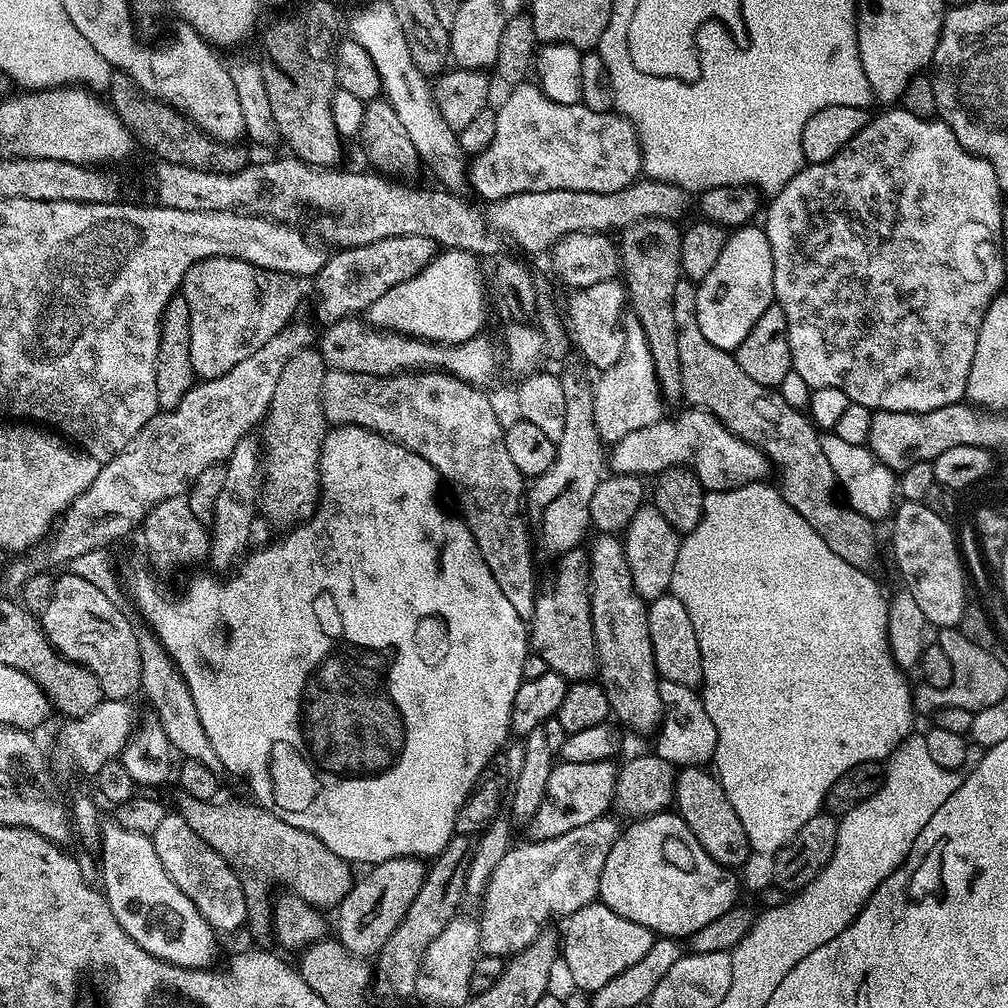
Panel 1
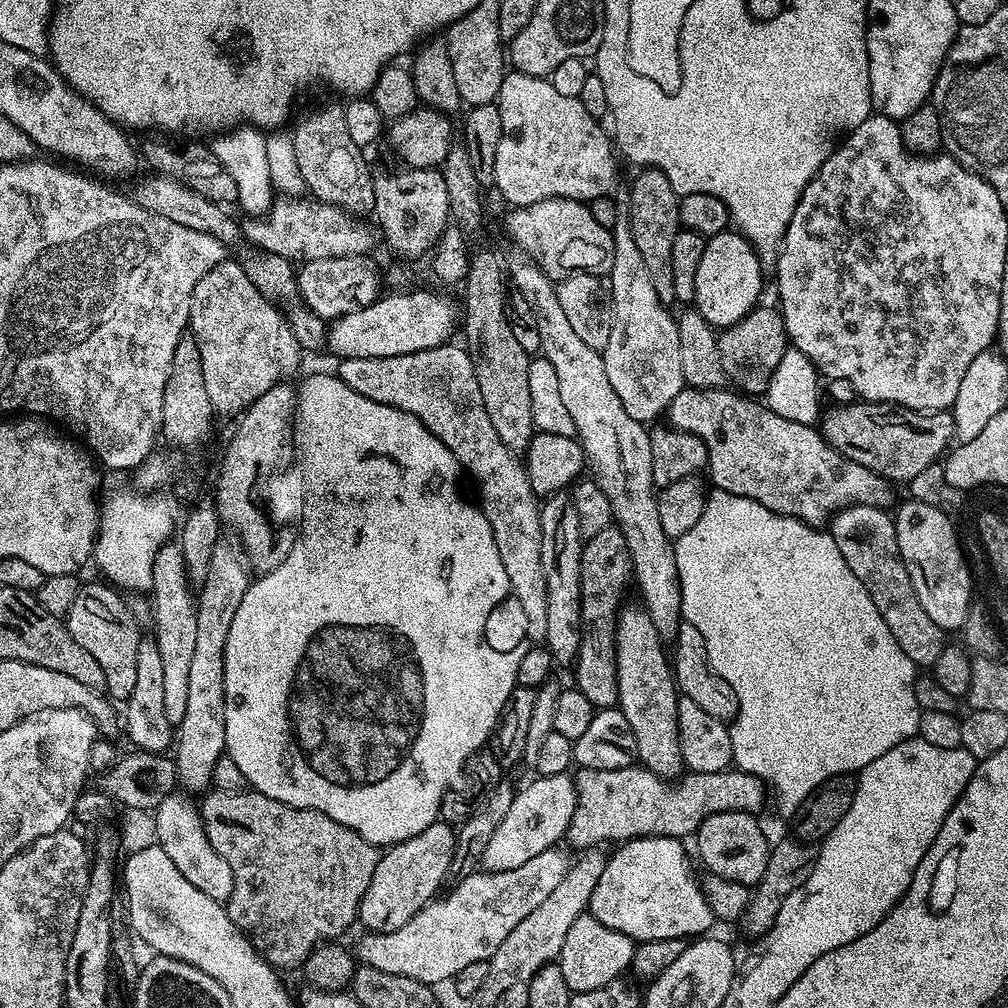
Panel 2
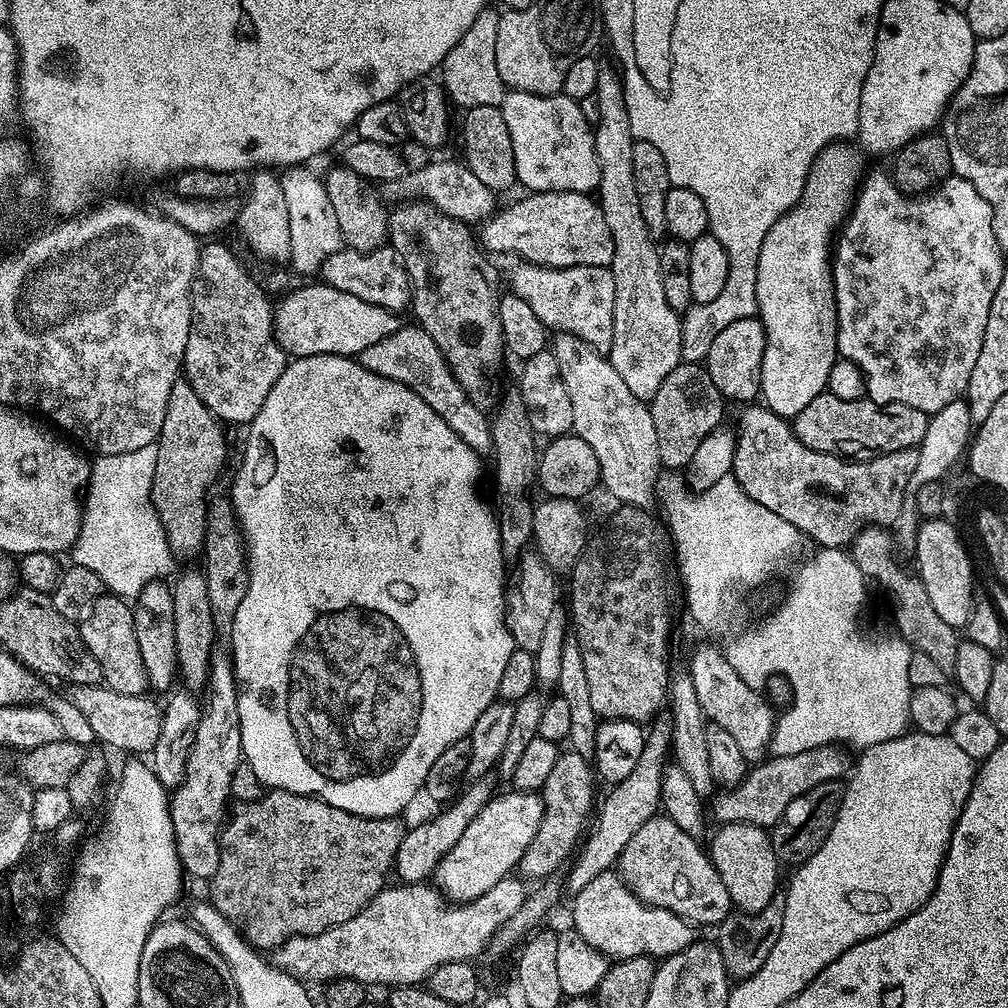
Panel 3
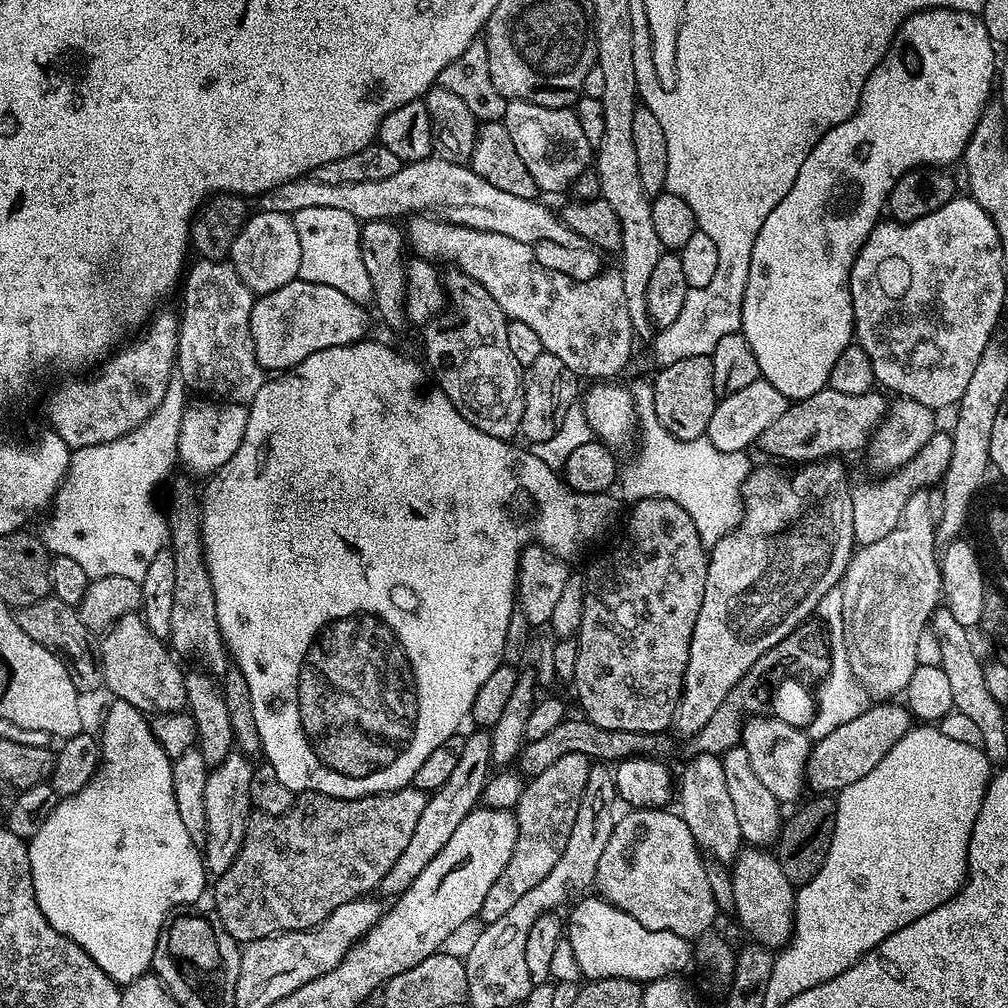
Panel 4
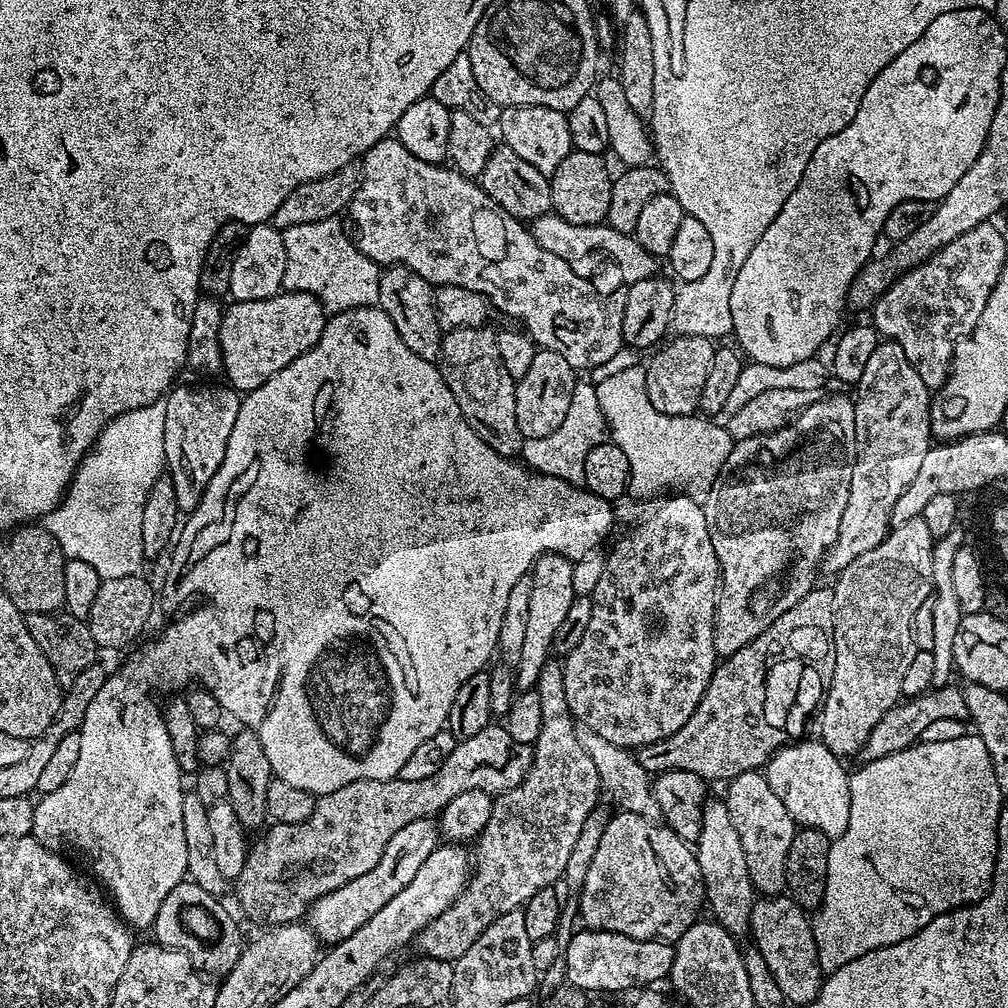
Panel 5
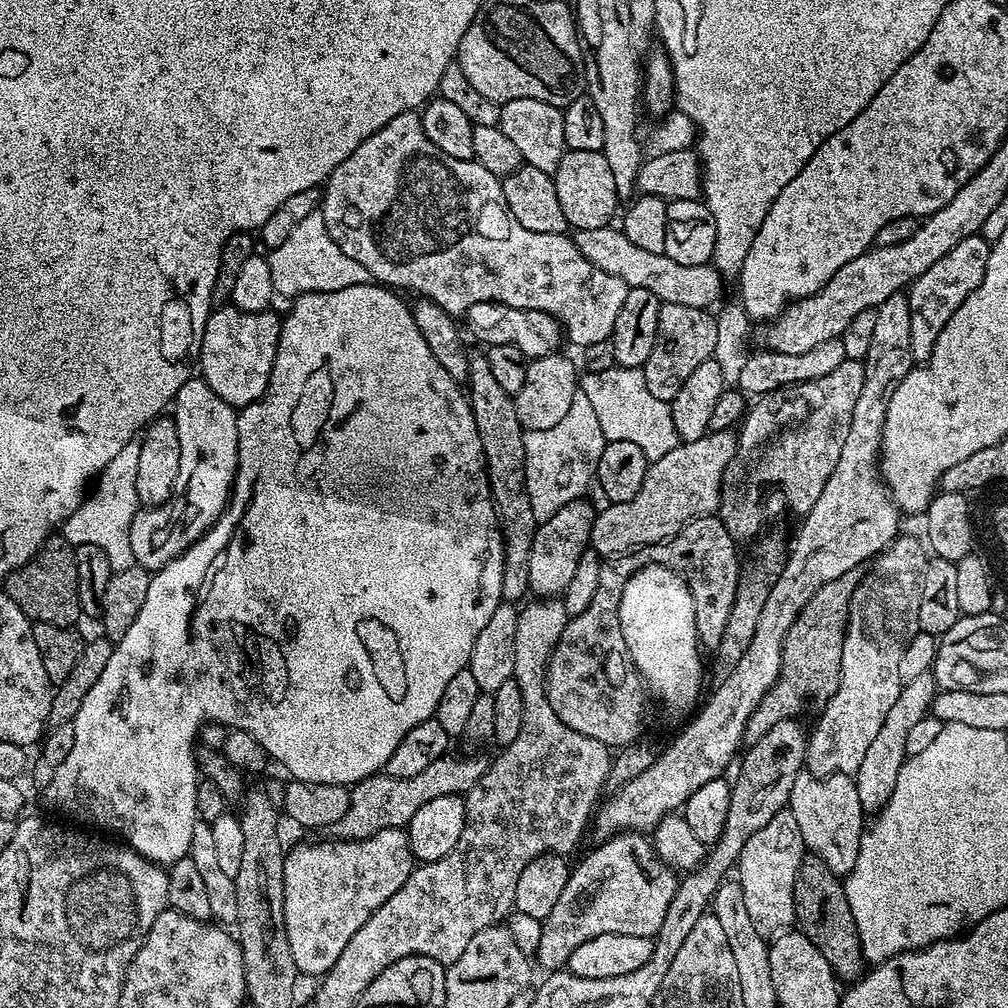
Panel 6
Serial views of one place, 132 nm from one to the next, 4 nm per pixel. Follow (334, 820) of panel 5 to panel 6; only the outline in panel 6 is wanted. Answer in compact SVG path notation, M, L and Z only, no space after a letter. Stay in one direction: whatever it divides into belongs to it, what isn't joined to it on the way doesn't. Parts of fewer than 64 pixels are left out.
M446 754L438 762L430 762L422 774L414 778L394 778L377 774L351 785L348 793L346 814L334 825L334 832L342 840L361 840L378 830L387 828L404 828L418 809L426 806L430 798L442 798L446 794L466 794L479 782L488 769L489 761L480 756L452 756Z

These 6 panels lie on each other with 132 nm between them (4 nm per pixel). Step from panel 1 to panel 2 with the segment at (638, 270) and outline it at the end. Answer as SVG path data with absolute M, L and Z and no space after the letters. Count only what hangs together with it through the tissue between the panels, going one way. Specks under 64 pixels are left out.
M643 167L637 172L632 189L628 192L626 219L634 234L634 243L642 254L642 262L646 262L646 270L650 270L650 282L654 284L654 291L661 303L668 306L676 300L670 249L674 246L674 238L682 230L678 214L680 196L670 186L666 174L657 168Z

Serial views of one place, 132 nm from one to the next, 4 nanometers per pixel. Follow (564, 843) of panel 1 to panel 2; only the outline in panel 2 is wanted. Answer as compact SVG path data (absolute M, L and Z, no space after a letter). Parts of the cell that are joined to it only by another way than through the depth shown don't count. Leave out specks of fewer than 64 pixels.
M557 846L547 848L522 866L514 866L514 870L501 872L477 870L459 881L453 892L445 891L439 898L431 900L425 908L418 910L418 914L414 914L414 918L410 918L406 926L389 932L364 934L360 945L354 948L355 955L361 965L382 970L386 974L402 974L406 978L418 978L418 982L433 986L440 986L443 980L451 981L458 974L458 970L470 966L470 962L491 960L494 950L502 946L510 930L514 930L514 926L518 926L518 922L522 922L526 914L531 914L554 891L554 886L562 882L570 867L570 856L568 860L567 854L569 855L563 847Z

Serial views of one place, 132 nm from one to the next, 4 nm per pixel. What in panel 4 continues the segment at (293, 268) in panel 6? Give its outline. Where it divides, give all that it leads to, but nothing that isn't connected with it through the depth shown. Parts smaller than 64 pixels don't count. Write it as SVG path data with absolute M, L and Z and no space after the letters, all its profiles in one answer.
M311 207L293 213L292 221L301 243L301 265L298 278L318 285L334 286L351 301L366 304L372 298L372 282L362 261L361 223L341 209Z

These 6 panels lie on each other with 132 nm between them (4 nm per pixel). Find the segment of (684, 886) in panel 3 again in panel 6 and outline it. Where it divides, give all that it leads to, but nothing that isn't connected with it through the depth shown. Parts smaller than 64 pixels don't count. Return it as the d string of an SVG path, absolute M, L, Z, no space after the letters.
M619 832L597 843L597 848L586 853L581 858L580 865L577 868L575 865L569 871L566 887L562 889L558 903L542 921L542 938L538 938L538 950L534 957L537 965L540 963L545 970L563 969L570 954L574 954L574 950L578 950L582 942L590 942L590 938L598 938L602 934L634 934L649 938L656 935L663 922L665 905L675 897L678 876L671 867L661 866L656 862L649 868L644 865L644 840L645 837L639 832Z

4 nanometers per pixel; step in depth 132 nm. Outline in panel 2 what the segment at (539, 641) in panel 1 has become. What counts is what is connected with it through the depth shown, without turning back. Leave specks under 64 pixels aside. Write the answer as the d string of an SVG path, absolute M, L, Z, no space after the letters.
M615 526L598 530L587 537L580 555L580 649L576 654L575 687L590 698L593 708L611 708L617 703L615 672L615 630L617 613L622 607L624 587L633 579L632 559L626 538Z

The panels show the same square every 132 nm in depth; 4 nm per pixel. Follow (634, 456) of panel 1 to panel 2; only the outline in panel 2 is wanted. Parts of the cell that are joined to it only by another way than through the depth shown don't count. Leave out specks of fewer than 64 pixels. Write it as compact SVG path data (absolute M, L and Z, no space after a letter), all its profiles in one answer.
M685 386L681 392L674 394L674 398L670 402L668 411L666 413L667 423L675 428L678 432L689 432L695 436L700 436L702 442L706 446L706 454L708 455L708 462L706 465L706 476L716 483L715 487L721 492L729 492L735 496L742 498L750 498L757 500L762 506L766 506L766 510L774 510L783 516L792 516L796 520L800 520L804 524L813 526L824 526L831 521L833 515L842 511L844 508L849 508L855 504L865 504L866 506L874 506L875 508L887 509L888 503L892 500L893 485L884 476L878 475L874 470L870 470L866 466L858 466L858 462L854 462L850 458L846 458L838 450L834 450L830 445L825 444L824 437L820 435L819 431L813 425L803 424L802 422L790 422L790 418L782 418L778 414L774 414L763 403L760 404L759 399L749 398L747 395L741 394L739 391L731 390L727 392L723 386L714 388L690 388Z

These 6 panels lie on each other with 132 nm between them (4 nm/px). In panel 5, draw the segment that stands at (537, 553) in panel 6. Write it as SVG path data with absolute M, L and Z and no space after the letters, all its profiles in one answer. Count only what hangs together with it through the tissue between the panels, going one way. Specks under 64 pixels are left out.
M545 552L536 559L532 566L530 579L532 590L530 592L530 610L526 612L526 635L522 641L522 654L514 665L516 685L520 690L535 689L538 682L538 674L542 674L542 666L549 663L553 655L552 643L554 633L558 626L566 619L566 613L576 600L574 590L573 561L564 556L557 556L555 552Z

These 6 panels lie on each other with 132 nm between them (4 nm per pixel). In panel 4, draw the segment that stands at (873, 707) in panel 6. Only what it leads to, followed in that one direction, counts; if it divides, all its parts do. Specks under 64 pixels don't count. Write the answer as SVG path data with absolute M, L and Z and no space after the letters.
M917 494L906 502L902 518L882 542L855 549L852 561L839 585L842 594L842 651L848 657L854 678L872 698L896 698L903 693L918 664L918 638L929 627L932 613L942 600L940 562L936 542L936 520L930 518L927 495Z

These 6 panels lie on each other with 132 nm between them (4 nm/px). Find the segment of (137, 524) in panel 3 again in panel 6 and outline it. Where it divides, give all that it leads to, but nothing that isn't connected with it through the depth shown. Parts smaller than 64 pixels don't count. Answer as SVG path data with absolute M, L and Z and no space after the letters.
M136 440L126 442L121 452L114 454L114 458L110 458L110 462L100 472L95 481L96 489L94 484L78 506L78 510L74 510L74 514L70 514L70 518L62 525L62 534L73 546L98 546L98 550L106 554L106 562L110 562L113 572L121 572L136 564L134 549L130 546L130 526L141 507L136 485L139 449Z

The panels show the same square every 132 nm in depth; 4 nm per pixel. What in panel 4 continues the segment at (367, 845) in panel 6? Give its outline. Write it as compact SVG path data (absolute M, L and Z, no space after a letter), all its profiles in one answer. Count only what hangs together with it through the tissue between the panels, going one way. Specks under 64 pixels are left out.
M472 730L472 733L467 733L464 736L462 754L454 766L454 774L450 774L448 781L429 795L426 810L422 810L422 818L418 818L418 826L410 838L410 846L406 846L406 850L402 850L398 862L394 862L394 866L390 866L390 874L386 874L382 878L378 887L380 892L402 893L410 886L410 882L414 882L414 878L418 878L418 874L422 874L422 870L426 870L430 858L434 858L434 854L438 854L438 850L442 850L442 846L446 846L446 842L450 842L450 838L454 835L454 830L458 830L462 818L466 818L466 814L470 814L481 803L491 764L492 755L490 754L488 732Z

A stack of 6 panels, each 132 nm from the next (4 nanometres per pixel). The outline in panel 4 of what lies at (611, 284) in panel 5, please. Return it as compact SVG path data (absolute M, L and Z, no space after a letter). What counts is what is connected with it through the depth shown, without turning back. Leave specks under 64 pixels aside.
M439 158L414 160L405 163L398 174L390 178L382 178L378 182L318 182L311 175L300 176L296 180L287 180L274 190L264 192L255 197L255 207L262 212L277 212L292 216L300 210L311 207L346 210L359 222L369 220L389 220L396 216L411 217L413 214L431 214L439 219L448 220L452 224L461 224L474 230L486 230L494 234L506 234L506 238L514 238L514 242L528 244L533 250L544 247L556 256L543 257L544 265L550 270L558 270L576 280L591 280L601 275L600 249L586 238L574 234L564 225L563 219L556 216L540 204L539 199L527 200L515 194L506 194L506 190L498 190L498 186L490 186L486 178L482 178L468 164L455 165Z

